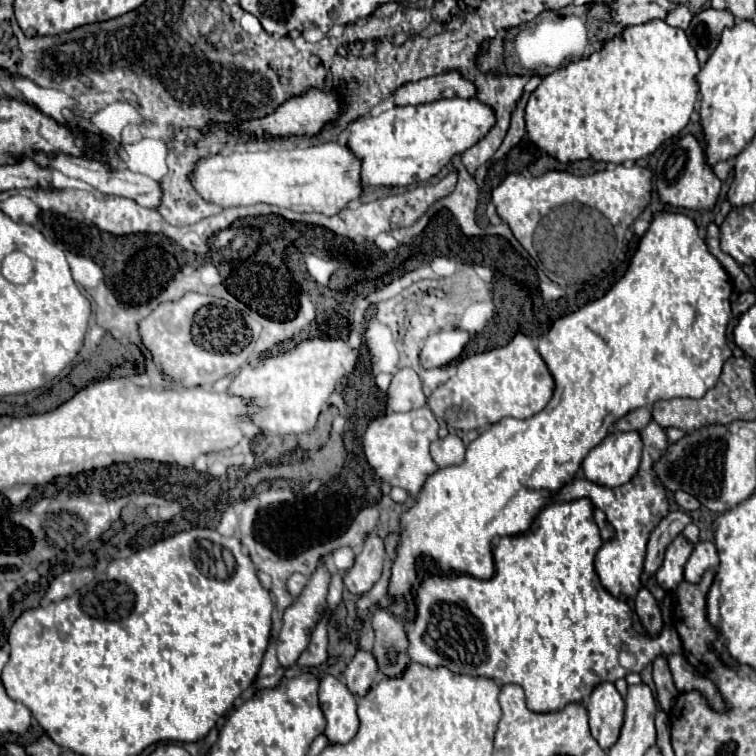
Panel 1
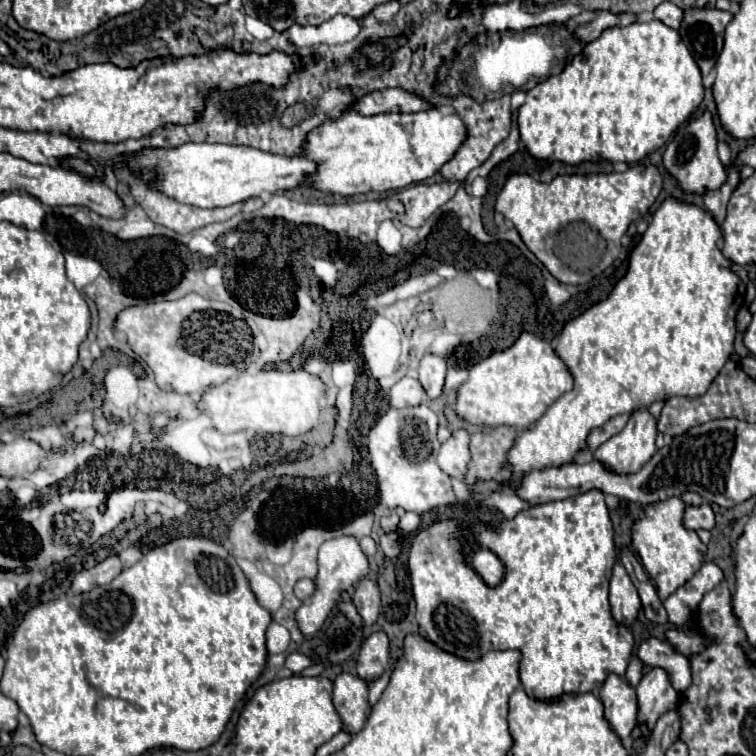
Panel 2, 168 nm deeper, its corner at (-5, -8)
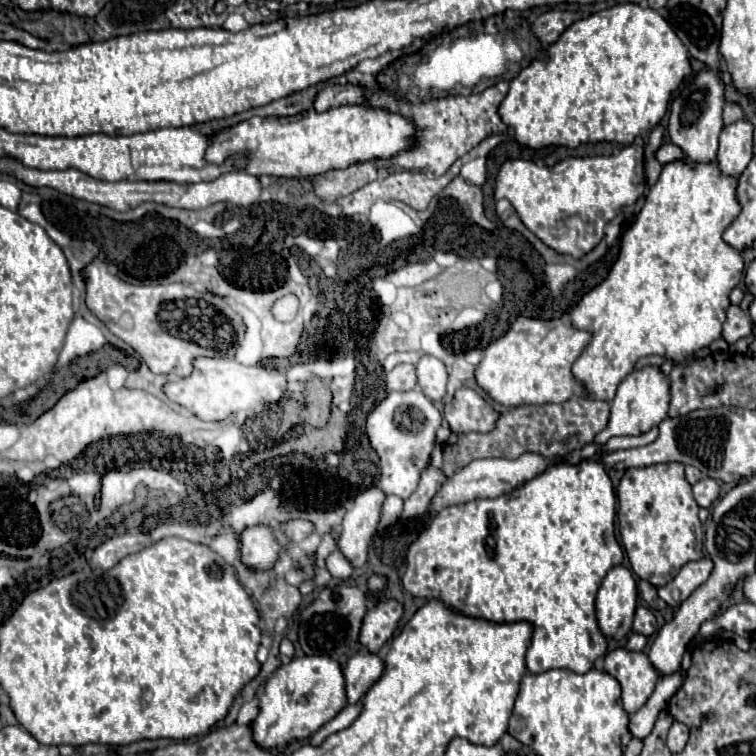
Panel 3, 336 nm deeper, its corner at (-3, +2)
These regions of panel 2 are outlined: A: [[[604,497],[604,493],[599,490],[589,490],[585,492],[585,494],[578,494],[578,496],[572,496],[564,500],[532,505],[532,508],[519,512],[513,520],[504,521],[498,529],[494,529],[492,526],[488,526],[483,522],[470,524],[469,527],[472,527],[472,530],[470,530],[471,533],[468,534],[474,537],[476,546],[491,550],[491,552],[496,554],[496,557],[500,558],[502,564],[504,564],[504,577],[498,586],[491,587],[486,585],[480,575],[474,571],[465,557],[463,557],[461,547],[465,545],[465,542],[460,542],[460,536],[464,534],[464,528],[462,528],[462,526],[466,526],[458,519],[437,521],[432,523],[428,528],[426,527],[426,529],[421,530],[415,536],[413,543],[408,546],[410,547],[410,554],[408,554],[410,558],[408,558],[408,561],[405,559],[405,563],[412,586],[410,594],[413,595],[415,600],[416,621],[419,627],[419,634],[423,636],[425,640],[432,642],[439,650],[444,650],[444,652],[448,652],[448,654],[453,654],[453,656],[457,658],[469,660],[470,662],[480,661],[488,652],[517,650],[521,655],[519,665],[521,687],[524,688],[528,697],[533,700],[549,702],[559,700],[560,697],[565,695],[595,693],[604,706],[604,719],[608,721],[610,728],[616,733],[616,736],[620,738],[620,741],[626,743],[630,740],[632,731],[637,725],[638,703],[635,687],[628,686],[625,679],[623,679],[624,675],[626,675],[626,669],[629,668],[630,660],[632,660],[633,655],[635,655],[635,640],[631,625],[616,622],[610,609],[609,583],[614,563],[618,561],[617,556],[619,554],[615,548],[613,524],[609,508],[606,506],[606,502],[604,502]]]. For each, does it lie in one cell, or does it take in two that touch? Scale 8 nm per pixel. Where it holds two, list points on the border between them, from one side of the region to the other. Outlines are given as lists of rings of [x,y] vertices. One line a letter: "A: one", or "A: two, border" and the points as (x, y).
A: two, border (622, 677), (616, 673), (611, 673), (597, 693)

